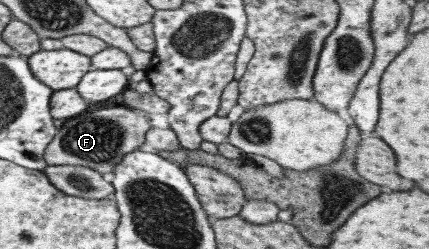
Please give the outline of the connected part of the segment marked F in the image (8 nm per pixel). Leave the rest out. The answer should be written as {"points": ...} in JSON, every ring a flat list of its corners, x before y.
{"points":[[122,104,111,108,100,108,95,111,86,110,74,118,67,119,57,129,57,133,44,152,44,162,46,162,47,166,82,166,94,169,96,172,104,175,106,172,113,172,126,154,135,151,144,142,150,144,156,150,152,151,154,154,158,154,159,152,176,152,175,150,181,146,177,132,174,132,170,127,166,129,150,127,149,114,146,112,136,111,124,107]]}

